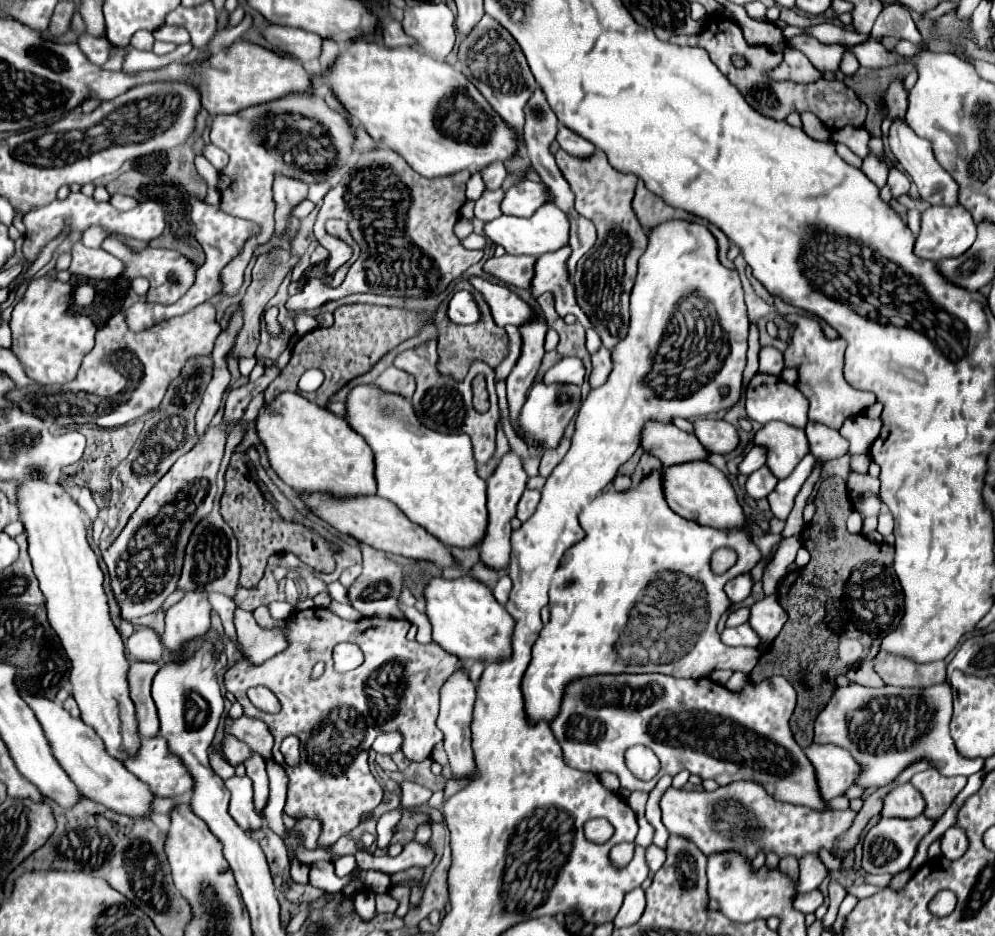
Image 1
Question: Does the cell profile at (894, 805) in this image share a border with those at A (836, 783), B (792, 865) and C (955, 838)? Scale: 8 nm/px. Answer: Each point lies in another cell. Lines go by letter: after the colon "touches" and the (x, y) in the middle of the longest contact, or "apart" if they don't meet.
A: apart
B: apart
C: apart

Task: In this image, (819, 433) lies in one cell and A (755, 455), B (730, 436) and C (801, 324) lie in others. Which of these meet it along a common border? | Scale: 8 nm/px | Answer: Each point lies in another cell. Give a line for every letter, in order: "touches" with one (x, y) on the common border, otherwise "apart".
A: apart
B: apart
C: touches (823, 424)

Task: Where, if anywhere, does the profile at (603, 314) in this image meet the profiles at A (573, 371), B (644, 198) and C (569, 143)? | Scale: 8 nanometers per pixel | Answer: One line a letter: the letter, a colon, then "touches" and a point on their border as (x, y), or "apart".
A: apart
B: touches (634, 210)
C: touches (575, 156)

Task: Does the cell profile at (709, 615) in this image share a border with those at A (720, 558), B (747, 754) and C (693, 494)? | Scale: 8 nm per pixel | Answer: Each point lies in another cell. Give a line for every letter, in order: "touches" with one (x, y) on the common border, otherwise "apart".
A: touches (731, 564)
B: touches (615, 674)
C: touches (693, 520)

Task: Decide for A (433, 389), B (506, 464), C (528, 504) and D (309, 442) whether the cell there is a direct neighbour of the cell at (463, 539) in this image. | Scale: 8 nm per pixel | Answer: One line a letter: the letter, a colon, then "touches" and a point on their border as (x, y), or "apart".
A: touches (445, 433)
B: touches (487, 513)
C: apart
D: touches (368, 446)

